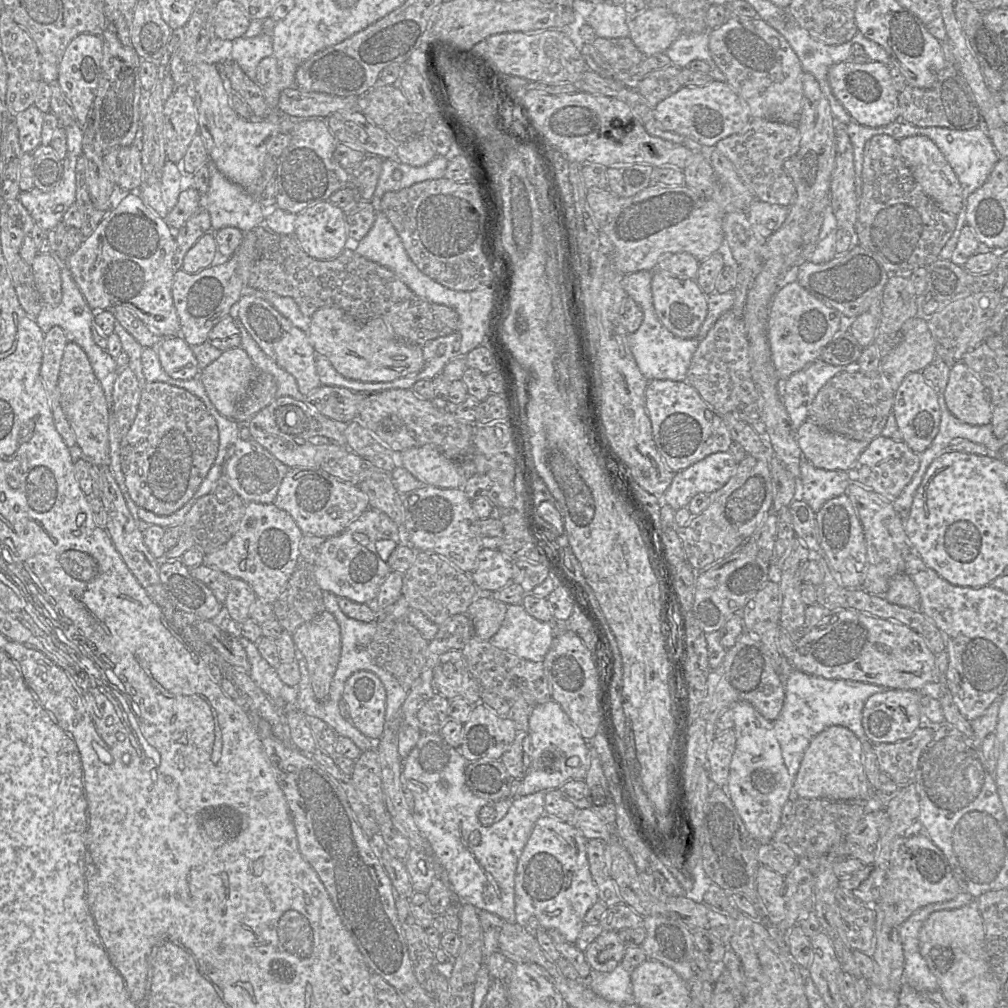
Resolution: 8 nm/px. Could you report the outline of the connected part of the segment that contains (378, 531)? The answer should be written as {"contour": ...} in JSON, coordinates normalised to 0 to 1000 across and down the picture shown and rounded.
{"contour":[[[366,504],[349,517],[340,528],[322,535],[312,565],[313,576],[321,587],[361,599],[365,599],[373,592],[377,581],[389,565],[375,550],[366,534],[371,539],[375,536],[389,536],[396,541],[398,540],[396,521],[384,510]]]}

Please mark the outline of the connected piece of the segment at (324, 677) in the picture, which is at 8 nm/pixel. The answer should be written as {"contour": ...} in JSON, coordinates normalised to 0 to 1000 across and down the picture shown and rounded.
{"contour":[[[325,606],[318,607],[296,622],[290,633],[295,645],[304,655],[313,691],[316,695],[324,693],[338,649],[338,625],[334,615]]]}

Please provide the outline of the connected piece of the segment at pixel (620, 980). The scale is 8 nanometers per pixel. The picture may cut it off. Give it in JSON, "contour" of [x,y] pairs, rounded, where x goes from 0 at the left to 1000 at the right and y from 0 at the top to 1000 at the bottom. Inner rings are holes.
{"contour":[[[616,955],[606,964],[598,965],[586,961],[580,971],[584,979],[601,992],[612,995],[626,995],[628,993],[626,978],[626,962]]]}

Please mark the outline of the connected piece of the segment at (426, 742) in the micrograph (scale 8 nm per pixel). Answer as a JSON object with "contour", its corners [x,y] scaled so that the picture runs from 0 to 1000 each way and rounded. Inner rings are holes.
{"contour":[[[419,727],[412,741],[399,755],[399,779],[410,788],[411,802],[408,807],[411,815],[443,865],[449,889],[456,896],[467,897],[474,903],[481,903],[505,916],[512,916],[511,865],[515,850],[531,816],[541,808],[541,786],[510,793],[503,808],[496,814],[487,819],[478,819],[474,813],[474,806],[478,801],[490,796],[480,794],[464,783],[460,768],[463,756],[464,754],[453,743],[442,737],[437,727]]]}

